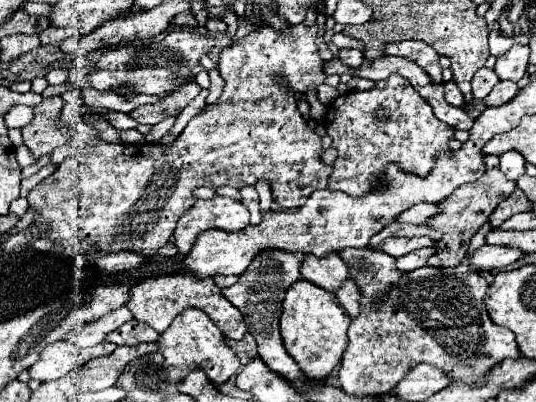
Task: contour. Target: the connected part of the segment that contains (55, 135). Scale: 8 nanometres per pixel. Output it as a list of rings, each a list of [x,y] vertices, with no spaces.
[[[45,98],[35,108],[35,118],[31,124],[27,124],[23,132],[23,142],[29,148],[29,152],[35,158],[41,158],[43,154],[51,154],[55,148],[67,146],[69,132],[63,132],[61,126],[61,112],[63,112],[63,98]]]

